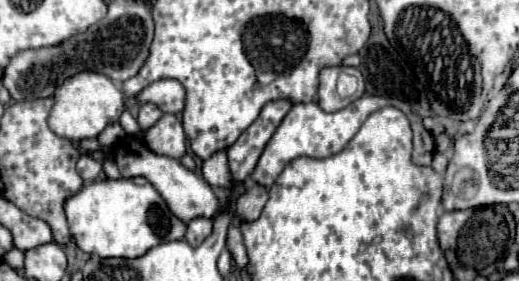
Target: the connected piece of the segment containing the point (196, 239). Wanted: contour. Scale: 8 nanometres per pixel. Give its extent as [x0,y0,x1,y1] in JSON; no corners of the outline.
[185,218,212,246]

